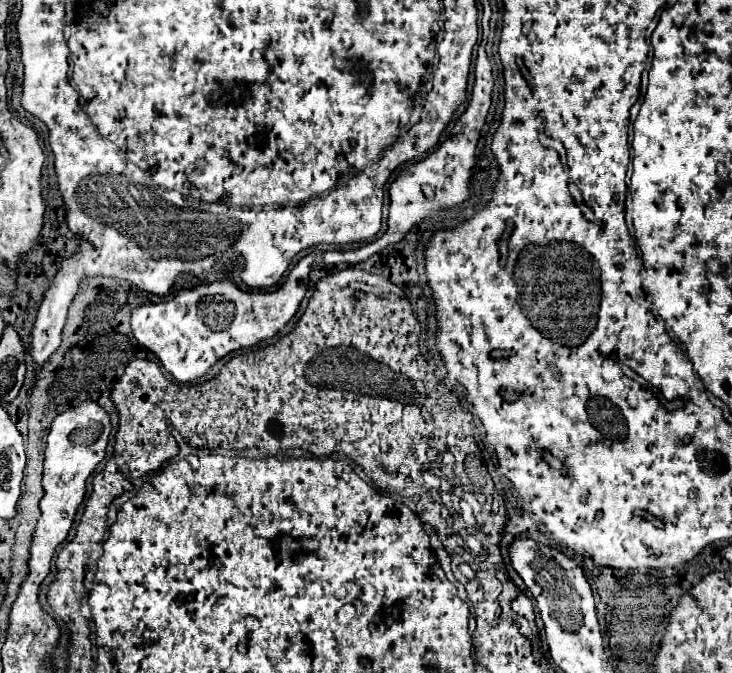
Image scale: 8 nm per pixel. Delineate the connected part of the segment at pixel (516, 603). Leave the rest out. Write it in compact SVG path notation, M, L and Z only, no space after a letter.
M517 596L517 598L513 598L513 601L511 602L511 608L513 612L517 612L517 614L523 614L523 616L527 618L527 622L529 622L529 626L532 629L537 629L535 623L534 606L527 596Z

